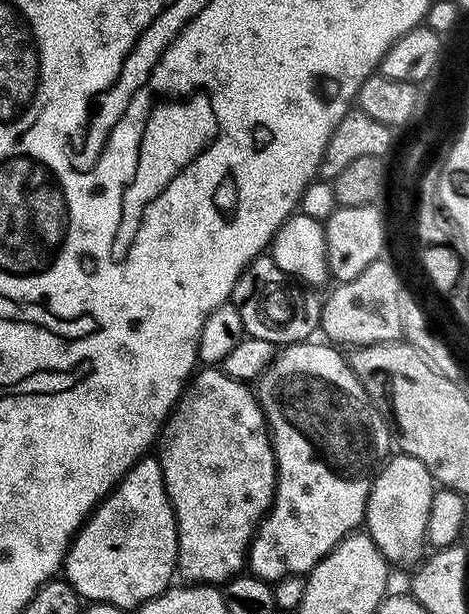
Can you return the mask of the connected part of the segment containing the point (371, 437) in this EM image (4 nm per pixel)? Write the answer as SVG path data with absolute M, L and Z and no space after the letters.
M304 342L286 345L276 355L275 361L259 375L257 381L259 405L263 408L263 417L267 419L267 431L271 434L271 445L275 451L275 500L271 503L271 508L267 511L263 521L260 522L259 527L256 528L254 536L251 537L246 567L249 569L250 575L260 576L268 582L287 580L290 576L307 576L345 537L352 535L358 529L355 528L358 524L360 527L364 523L367 515L367 499L371 493L371 484L375 481L375 473L388 459L389 453L392 451L390 448L393 448L393 437L391 429L387 426L387 419L375 408L375 403L371 401L369 394L365 394L357 374L353 374L348 357L344 353L342 356L339 353L342 351L330 343L315 343Z

